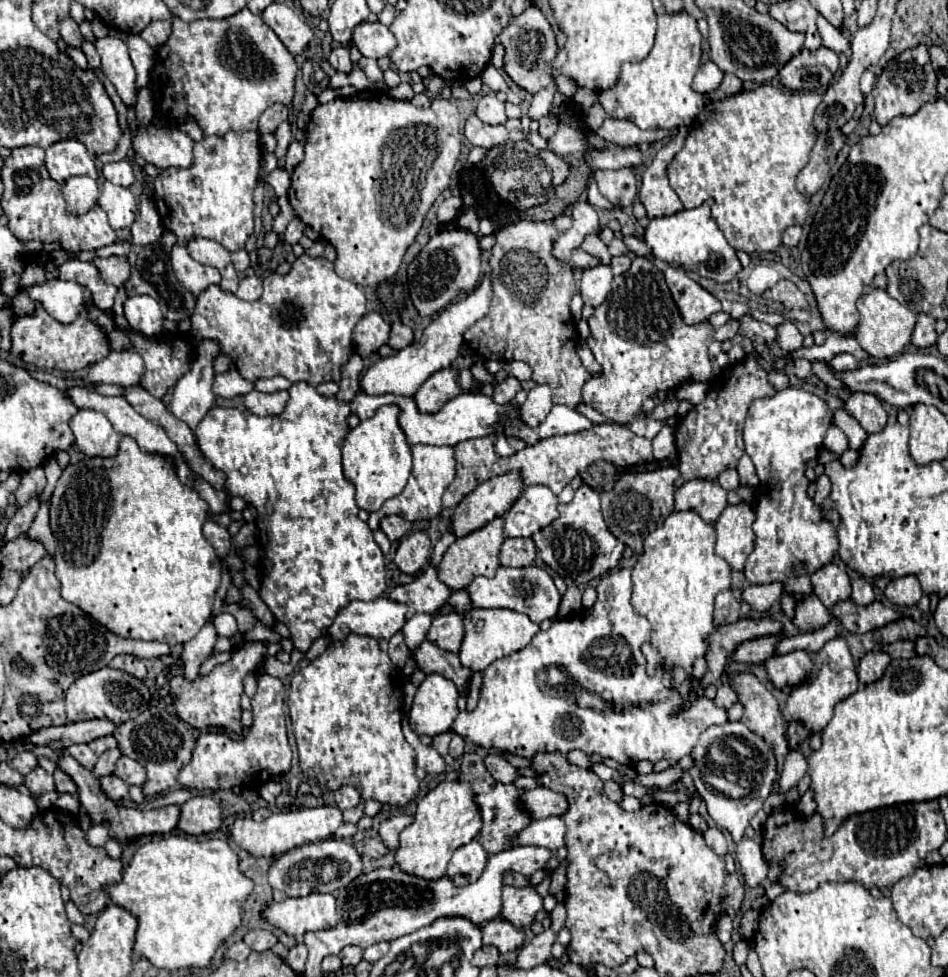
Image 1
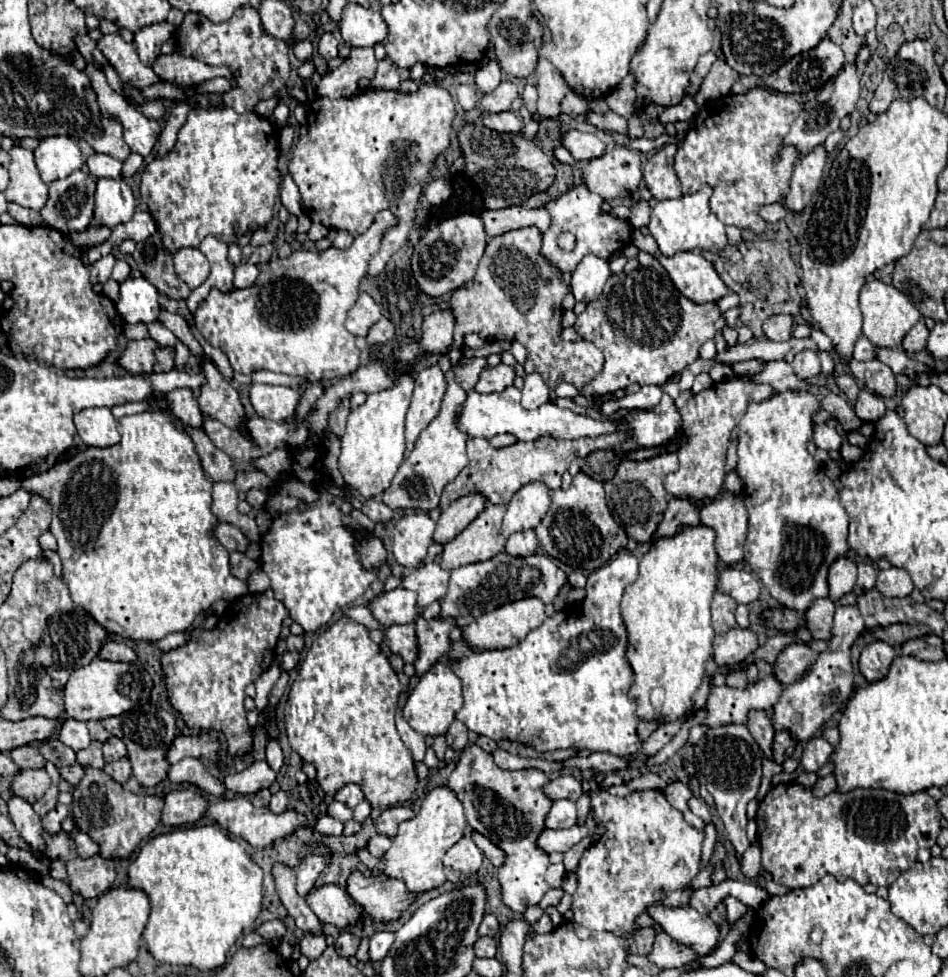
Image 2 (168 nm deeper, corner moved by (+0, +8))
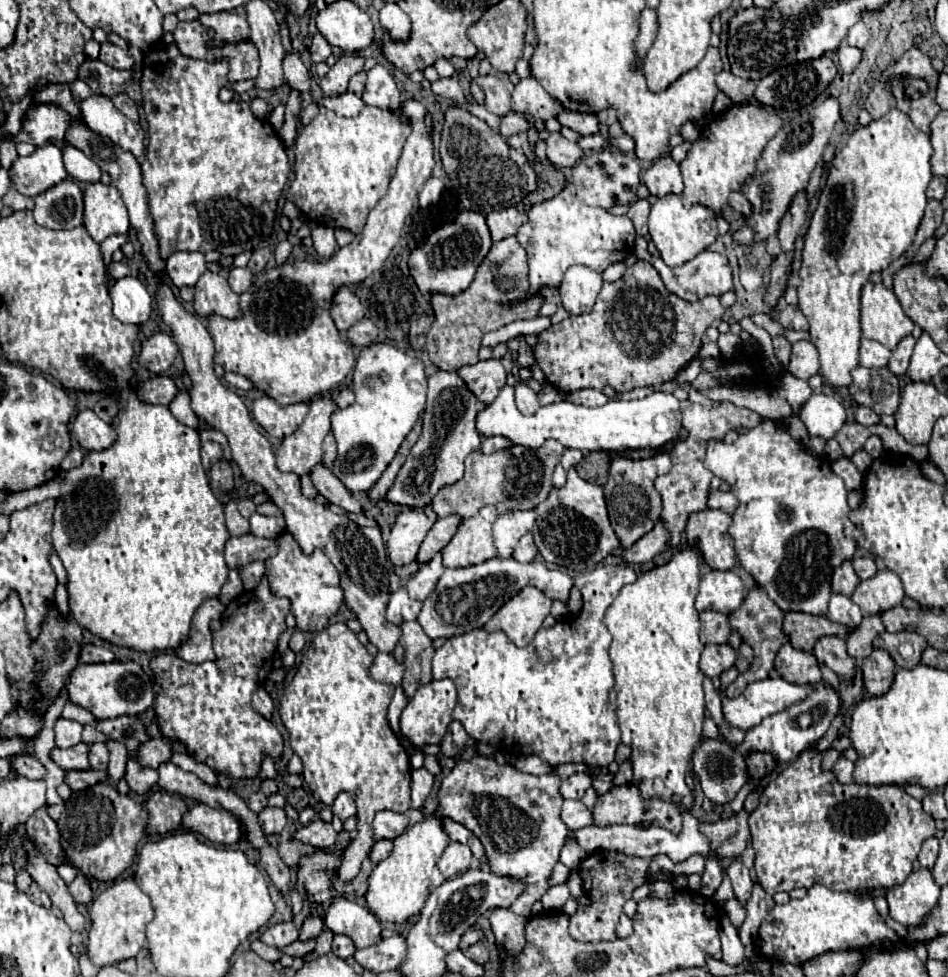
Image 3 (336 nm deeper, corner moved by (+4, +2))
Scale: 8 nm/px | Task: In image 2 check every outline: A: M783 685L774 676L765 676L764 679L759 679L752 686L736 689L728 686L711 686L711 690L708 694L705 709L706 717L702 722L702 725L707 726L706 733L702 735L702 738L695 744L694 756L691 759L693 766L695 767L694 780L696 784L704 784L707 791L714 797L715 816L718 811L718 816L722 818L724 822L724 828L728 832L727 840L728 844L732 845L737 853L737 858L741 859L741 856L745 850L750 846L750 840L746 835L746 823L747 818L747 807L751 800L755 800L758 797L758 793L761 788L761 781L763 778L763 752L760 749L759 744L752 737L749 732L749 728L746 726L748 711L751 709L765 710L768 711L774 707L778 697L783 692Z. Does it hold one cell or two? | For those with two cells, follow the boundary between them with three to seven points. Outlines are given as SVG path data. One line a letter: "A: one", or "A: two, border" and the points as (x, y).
A: two, border (745, 724), (725, 723), (707, 727)

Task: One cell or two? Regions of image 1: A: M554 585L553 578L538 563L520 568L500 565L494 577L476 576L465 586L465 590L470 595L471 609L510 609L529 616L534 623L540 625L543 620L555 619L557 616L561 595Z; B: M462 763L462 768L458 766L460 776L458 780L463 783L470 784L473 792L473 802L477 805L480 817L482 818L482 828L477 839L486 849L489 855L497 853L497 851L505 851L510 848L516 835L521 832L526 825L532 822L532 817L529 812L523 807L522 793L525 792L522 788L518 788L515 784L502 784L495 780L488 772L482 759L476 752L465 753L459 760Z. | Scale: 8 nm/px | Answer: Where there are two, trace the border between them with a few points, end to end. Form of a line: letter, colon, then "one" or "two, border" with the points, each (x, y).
A: one
B: one

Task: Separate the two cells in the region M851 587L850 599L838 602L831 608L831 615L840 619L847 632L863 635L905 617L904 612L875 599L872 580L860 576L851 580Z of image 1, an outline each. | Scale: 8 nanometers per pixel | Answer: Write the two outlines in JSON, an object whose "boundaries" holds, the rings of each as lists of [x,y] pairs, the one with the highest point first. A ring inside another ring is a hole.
{"boundaries":[[[[859,577],[851,580],[852,593],[850,600],[860,606],[868,606],[875,599],[874,585],[872,580]]],[[[850,599],[838,602],[831,608],[831,615],[840,619],[844,630],[856,635],[863,635],[905,617],[904,612],[894,610],[878,599],[868,606],[860,606]]]]}

